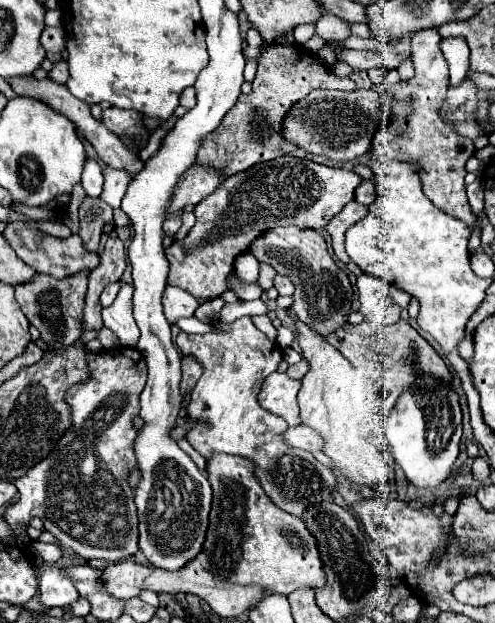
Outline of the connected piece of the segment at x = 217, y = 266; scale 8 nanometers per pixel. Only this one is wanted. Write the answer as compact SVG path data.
M283 155L267 163L257 163L255 167L249 167L247 171L241 171L239 175L227 177L211 195L207 195L201 203L195 205L197 223L191 227L187 237L181 241L173 241L173 245L165 249L165 257L169 261L167 285L185 289L201 303L223 295L225 291L229 291L227 277L233 273L235 257L247 253L259 235L275 227L291 227L291 225L299 229L315 229L315 231L325 229L331 217L337 215L341 207L353 199L355 187L359 183L361 183L361 177L353 171L325 167L325 165L297 159L291 155Z

